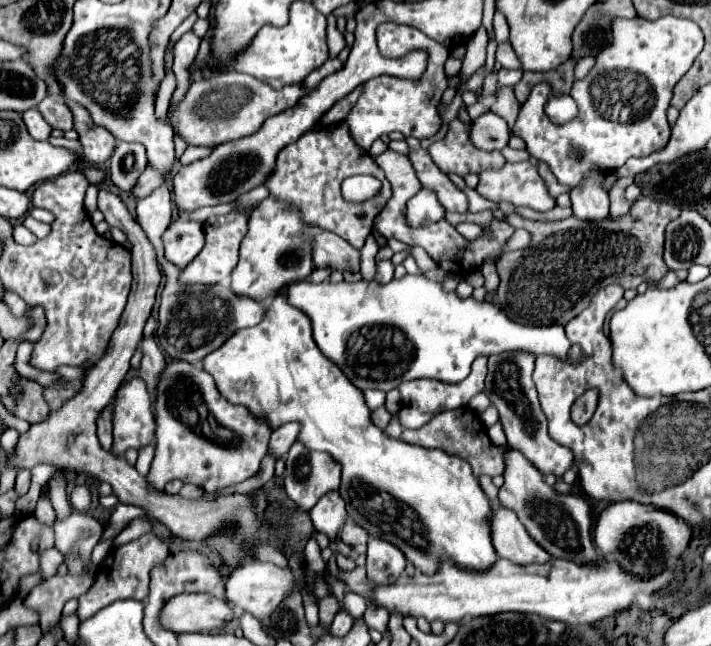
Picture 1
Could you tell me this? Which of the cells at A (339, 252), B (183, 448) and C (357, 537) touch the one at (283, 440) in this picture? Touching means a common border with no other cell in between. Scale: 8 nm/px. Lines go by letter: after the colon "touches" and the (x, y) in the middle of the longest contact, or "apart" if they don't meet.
A: apart
B: touches (267, 442)
C: apart

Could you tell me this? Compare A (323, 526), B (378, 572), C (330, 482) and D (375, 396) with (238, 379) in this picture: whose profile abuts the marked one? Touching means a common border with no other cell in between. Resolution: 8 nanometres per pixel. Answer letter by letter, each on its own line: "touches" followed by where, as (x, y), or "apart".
A: touches (344, 502)
B: touches (391, 543)
C: touches (325, 453)
D: touches (366, 401)

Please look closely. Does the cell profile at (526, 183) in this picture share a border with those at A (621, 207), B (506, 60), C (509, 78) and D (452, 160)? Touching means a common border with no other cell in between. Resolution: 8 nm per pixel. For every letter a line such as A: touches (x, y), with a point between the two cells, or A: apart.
A: apart
B: apart
C: apart
D: touches (492, 167)

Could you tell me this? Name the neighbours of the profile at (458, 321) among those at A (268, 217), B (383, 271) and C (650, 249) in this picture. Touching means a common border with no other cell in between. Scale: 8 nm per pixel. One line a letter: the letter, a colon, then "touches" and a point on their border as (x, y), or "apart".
A: touches (291, 281)
B: touches (383, 283)
C: touches (522, 323)

